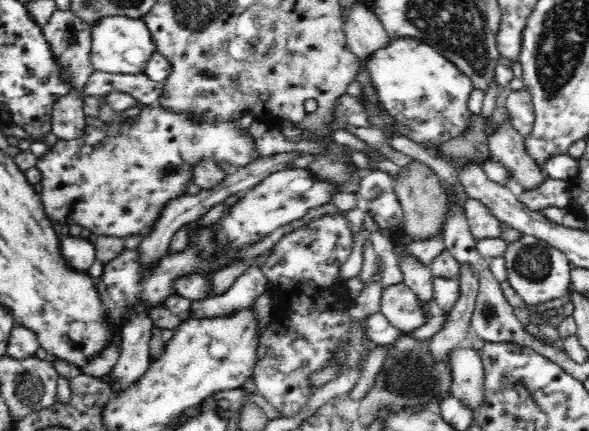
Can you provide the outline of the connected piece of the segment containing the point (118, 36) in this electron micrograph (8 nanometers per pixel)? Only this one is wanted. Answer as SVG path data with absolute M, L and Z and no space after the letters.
M102 16L90 24L90 38L92 41L90 63L96 71L112 74L142 73L144 66L156 51L150 31L143 19L129 16Z

